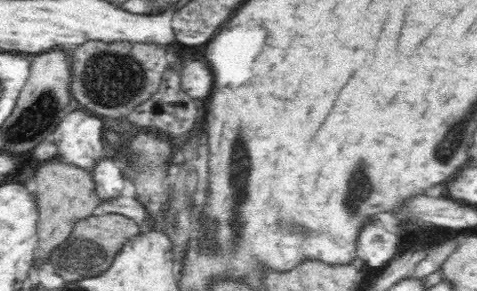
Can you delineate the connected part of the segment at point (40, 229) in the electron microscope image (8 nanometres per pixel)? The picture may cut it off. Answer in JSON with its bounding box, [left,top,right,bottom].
[31,155,99,262]

